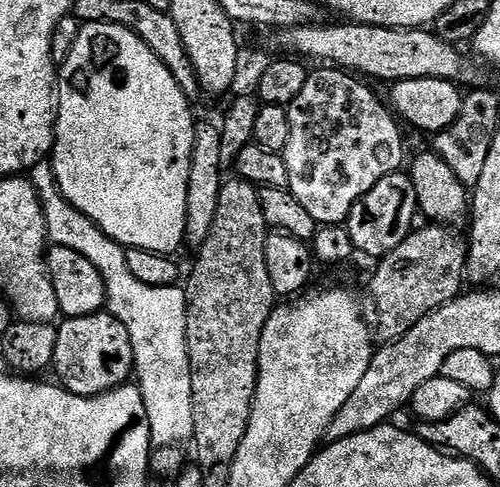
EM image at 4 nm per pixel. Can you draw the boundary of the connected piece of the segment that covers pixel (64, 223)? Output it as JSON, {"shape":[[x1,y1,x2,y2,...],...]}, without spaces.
{"shape":[[43,161,31,167,28,178,34,184,46,218,46,233,55,247,76,249,104,277,106,307,128,329,134,354,136,386,144,397,148,439,155,448,186,445,194,438,192,413,192,369,186,344,186,293,181,286,153,287,132,277,126,260,127,248,104,234,80,209,69,203,54,176,54,168]]}

